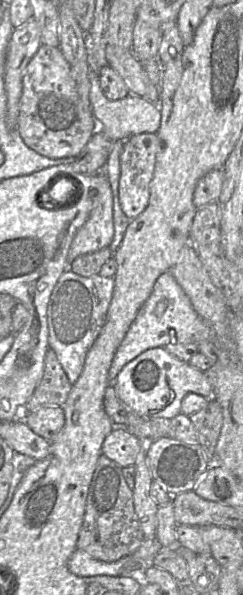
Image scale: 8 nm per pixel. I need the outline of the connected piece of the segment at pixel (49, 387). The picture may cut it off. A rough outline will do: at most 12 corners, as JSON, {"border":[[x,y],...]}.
{"border":[[56,353],[25,404],[33,412],[63,406],[72,385]]}

